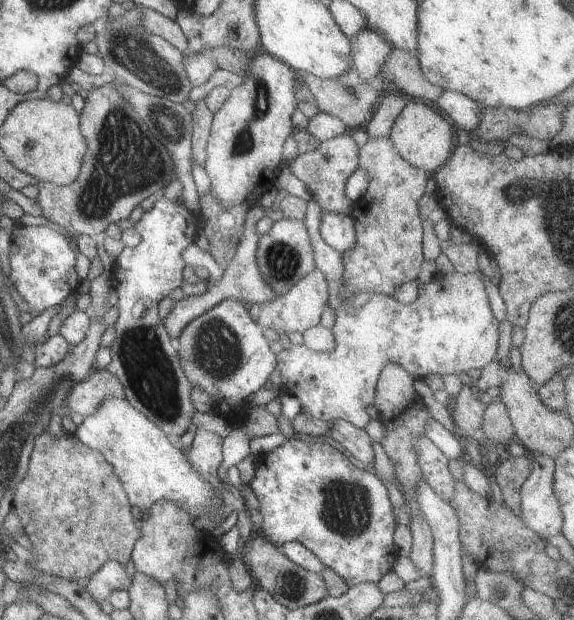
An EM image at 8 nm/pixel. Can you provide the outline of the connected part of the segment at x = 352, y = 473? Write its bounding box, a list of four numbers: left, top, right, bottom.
[248,438,398,586]

